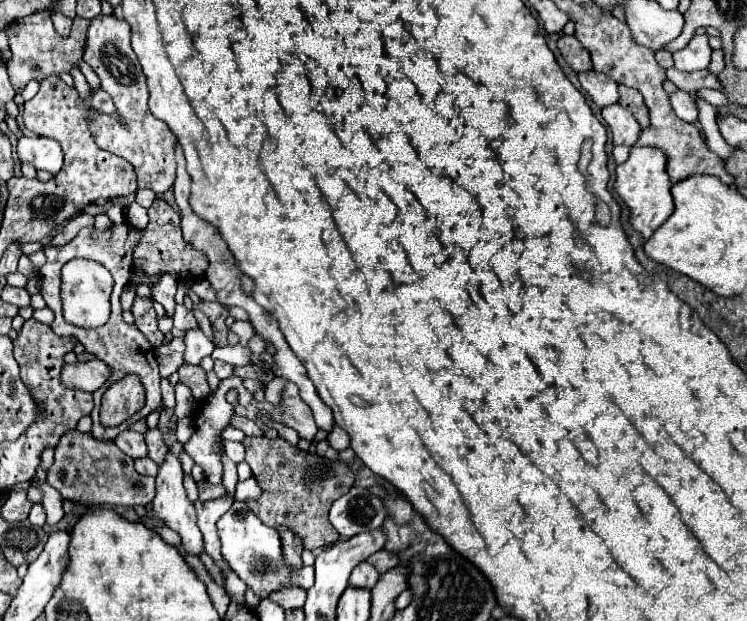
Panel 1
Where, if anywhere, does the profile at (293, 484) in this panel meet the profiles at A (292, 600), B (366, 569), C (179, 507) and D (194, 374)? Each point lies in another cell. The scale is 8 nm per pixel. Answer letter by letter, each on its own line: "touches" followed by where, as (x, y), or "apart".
A: apart
B: apart
C: apart
D: apart

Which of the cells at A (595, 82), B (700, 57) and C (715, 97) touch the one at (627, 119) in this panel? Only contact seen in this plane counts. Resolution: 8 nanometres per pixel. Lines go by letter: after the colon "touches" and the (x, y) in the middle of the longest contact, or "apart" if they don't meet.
A: touches (609, 105)
B: apart
C: apart

